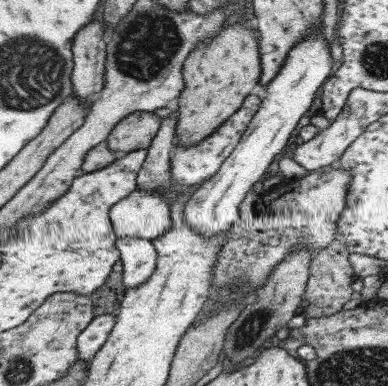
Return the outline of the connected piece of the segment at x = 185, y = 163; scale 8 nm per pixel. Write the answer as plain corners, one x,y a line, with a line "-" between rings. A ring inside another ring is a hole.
257,91
250,93
244,97
243,105
239,111
230,120
226,121
216,133
206,137
198,145
186,146
176,142
172,155
172,178
174,178
174,181
185,188
197,186
202,181
215,176
223,167
227,157
230,157
231,153
238,147
243,133
250,127
251,120
254,119
255,113
259,111
261,103
262,98
258,96

